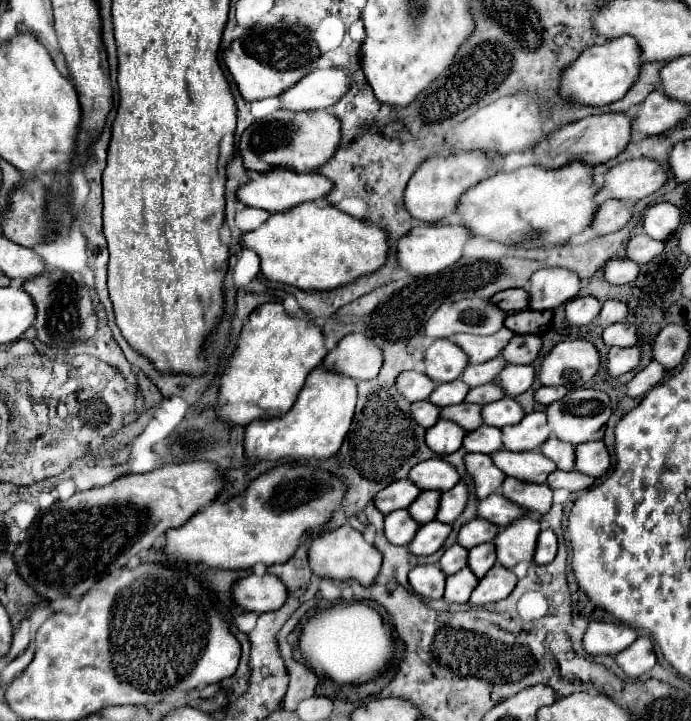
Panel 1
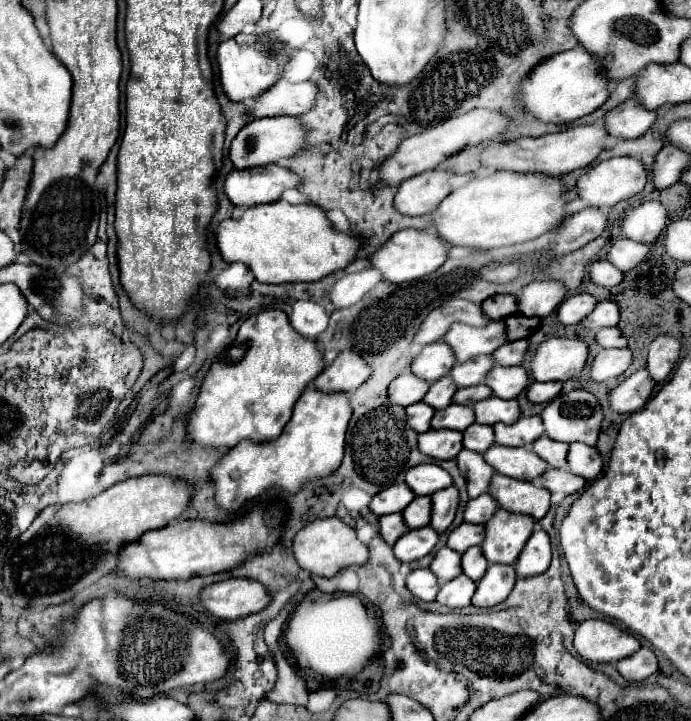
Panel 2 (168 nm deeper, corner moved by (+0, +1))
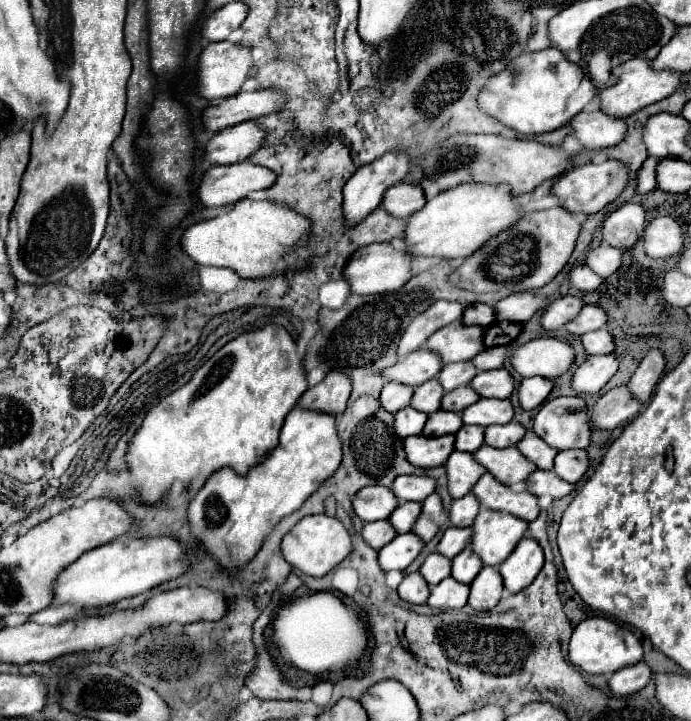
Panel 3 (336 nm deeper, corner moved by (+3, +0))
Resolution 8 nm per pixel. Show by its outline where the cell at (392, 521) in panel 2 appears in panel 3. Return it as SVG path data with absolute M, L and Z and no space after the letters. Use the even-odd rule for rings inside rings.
M375 521L375 523L365 523L363 527L363 539L369 547L373 547L375 551L379 551L381 547L385 547L397 533L393 531L393 527L389 525L389 521Z

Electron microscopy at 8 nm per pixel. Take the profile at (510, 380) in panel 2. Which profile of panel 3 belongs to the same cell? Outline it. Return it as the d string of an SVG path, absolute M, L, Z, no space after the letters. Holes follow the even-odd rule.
M505 369L497 371L483 371L469 383L477 395L481 397L495 397L495 399L507 399L513 391L513 377Z

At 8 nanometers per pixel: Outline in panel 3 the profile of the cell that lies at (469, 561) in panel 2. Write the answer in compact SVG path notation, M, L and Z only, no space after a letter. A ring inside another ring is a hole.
M467 547L463 549L455 559L453 559L453 567L451 567L451 577L459 583L469 585L481 571L483 563L481 559Z

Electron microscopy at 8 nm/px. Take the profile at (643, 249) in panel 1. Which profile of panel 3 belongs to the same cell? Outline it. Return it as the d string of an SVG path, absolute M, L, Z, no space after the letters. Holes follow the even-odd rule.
M601 243L599 247L591 249L585 255L585 261L583 263L589 269L593 269L599 277L605 279L605 277L613 275L621 267L621 255L623 255L621 249L615 249L611 245L607 245L607 243Z

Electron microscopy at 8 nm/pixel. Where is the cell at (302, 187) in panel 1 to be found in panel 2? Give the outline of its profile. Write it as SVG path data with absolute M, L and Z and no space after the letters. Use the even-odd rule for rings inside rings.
M268 164L260 168L234 170L226 176L226 196L234 206L258 206L272 204L280 200L280 194L288 188L298 188L302 184L300 176L278 164Z

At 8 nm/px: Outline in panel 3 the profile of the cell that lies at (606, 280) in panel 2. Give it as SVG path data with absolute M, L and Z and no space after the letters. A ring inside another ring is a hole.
M577 265L577 267L573 267L573 269L569 271L569 283L571 283L577 291L587 293L587 291L595 291L595 289L603 283L603 279L597 277L587 265Z

